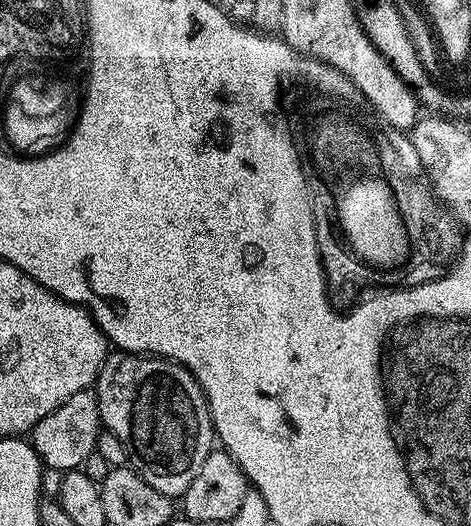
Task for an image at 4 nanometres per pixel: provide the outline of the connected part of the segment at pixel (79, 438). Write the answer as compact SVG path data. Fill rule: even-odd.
M89 390L74 394L58 410L46 414L42 422L33 426L30 433L30 443L33 450L40 455L40 462L45 469L57 468L57 473L71 472L84 466L88 455L96 452L96 439L100 437L102 425L100 411L96 401L95 391Z

